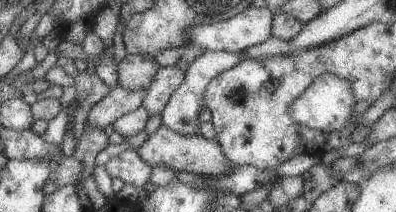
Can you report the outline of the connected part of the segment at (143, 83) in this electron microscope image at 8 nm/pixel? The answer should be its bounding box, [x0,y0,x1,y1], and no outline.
[117,51,160,91]

